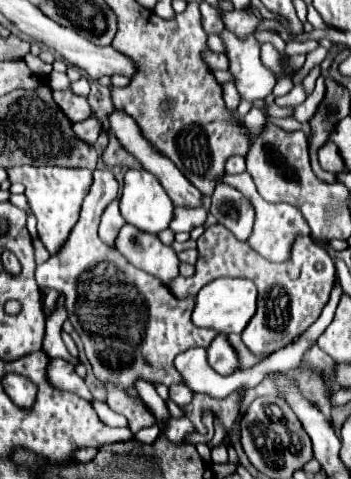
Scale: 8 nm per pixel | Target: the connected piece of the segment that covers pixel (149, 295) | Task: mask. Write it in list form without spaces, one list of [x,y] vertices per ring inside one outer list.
[[[94,170],[94,182],[92,182],[88,196],[84,198],[80,220],[72,228],[72,232],[70,232],[68,240],[64,242],[64,246],[60,248],[60,252],[54,254],[50,260],[37,265],[35,280],[40,288],[54,288],[64,294],[66,308],[68,308],[68,320],[72,322],[74,330],[82,336],[84,350],[86,350],[86,356],[94,368],[96,378],[102,380],[108,388],[106,404],[114,412],[126,416],[130,430],[136,434],[138,430],[156,424],[156,420],[150,414],[150,410],[144,406],[144,402],[132,400],[126,394],[126,388],[134,386],[134,380],[138,380],[138,378],[154,380],[164,386],[172,386],[174,382],[182,382],[180,372],[174,368],[174,358],[180,352],[186,352],[188,348],[194,348],[194,346],[208,348],[210,342],[218,336],[218,332],[216,330],[202,330],[192,324],[190,314],[194,310],[194,296],[178,300],[162,282],[158,282],[158,278],[130,266],[130,262],[126,262],[126,258],[122,258],[122,254],[118,254],[116,248],[104,244],[98,238],[100,216],[102,216],[104,208],[116,196],[118,196],[118,182],[116,182],[114,174],[110,170]]]

